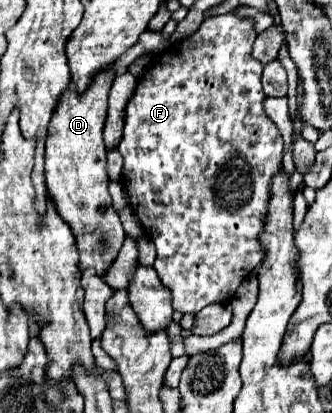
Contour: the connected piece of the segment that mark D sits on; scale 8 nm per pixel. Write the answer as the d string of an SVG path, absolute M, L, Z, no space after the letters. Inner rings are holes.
M108 65L98 73L98 81L94 81L86 93L74 93L74 87L66 89L62 101L58 101L54 117L50 119L46 137L46 187L58 213L72 227L80 251L80 269L94 267L100 277L116 259L126 237L108 193L110 179L106 173L106 147L102 139L112 83L114 65ZM102 245L106 245L106 251L100 249Z

